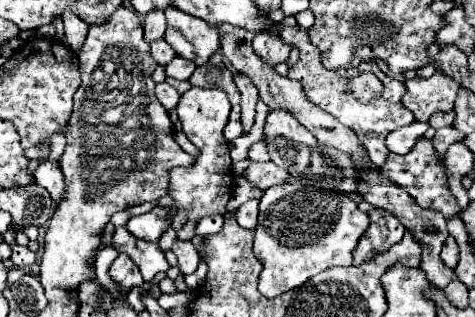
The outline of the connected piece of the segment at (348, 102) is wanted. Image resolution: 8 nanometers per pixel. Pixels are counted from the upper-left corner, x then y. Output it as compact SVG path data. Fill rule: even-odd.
M279 27L279 31L281 31L281 37L283 37L289 45L299 47L299 51L301 51L299 61L289 69L289 77L291 77L291 79L297 79L297 81L303 85L303 91L305 91L305 95L307 95L307 99L309 99L311 103L315 103L315 105L321 107L323 111L331 113L331 115L333 115L339 123L343 123L345 127L351 127L351 129L359 135L359 141L367 147L369 155L371 155L371 159L373 159L373 165L375 165L375 167L381 167L381 165L385 163L387 155L389 155L389 149L387 149L387 145L385 145L385 137L387 137L391 131L395 131L395 129L399 129L399 127L403 127L403 125L409 125L409 123L415 121L413 113L401 103L401 97L405 95L407 87L405 87L401 81L385 75L374 60L364 61L359 67L351 67L351 69L337 69L337 71L325 69L323 63L321 63L321 51L309 41L309 35L307 35L305 29L281 29L281 27ZM361 71L373 71L373 73L377 73L377 77L383 81L385 87L383 93L381 93L381 97L377 97L377 99L373 99L373 101L369 101L369 103L359 103L359 101L351 95L351 89L345 85L347 79L359 75Z

